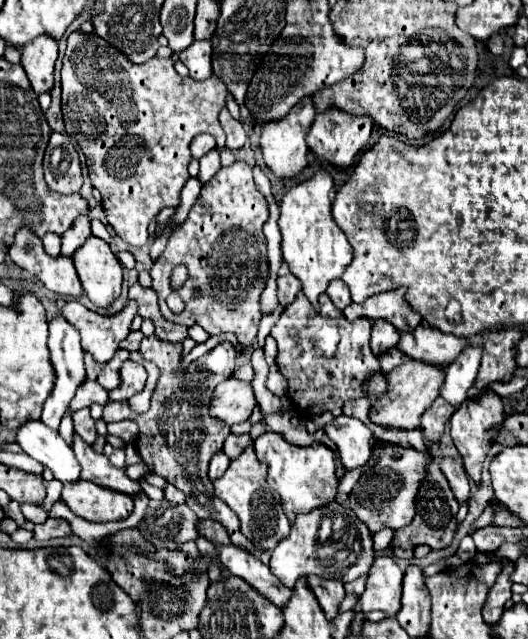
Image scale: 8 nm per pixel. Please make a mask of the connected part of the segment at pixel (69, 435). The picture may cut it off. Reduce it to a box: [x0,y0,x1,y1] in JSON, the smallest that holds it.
[59,413,73,445]

